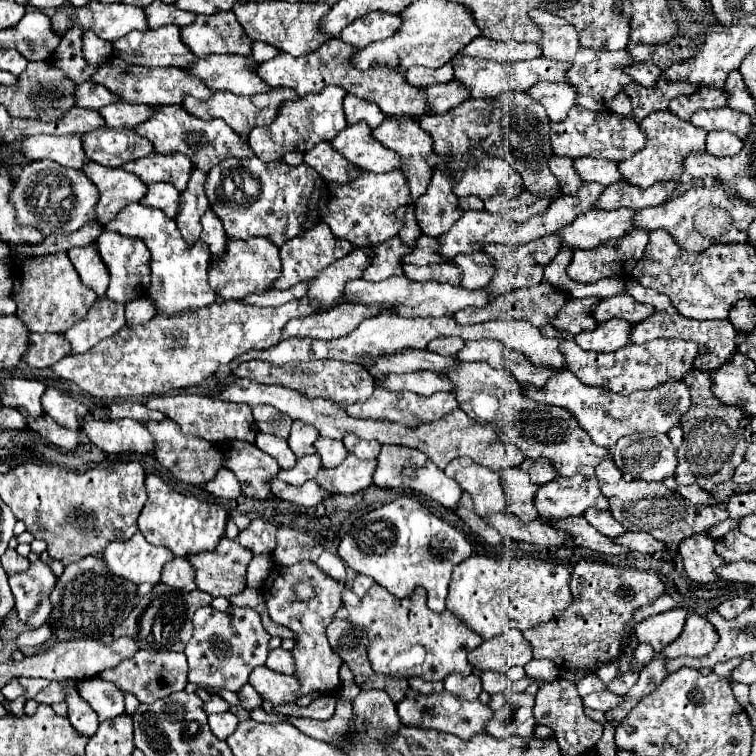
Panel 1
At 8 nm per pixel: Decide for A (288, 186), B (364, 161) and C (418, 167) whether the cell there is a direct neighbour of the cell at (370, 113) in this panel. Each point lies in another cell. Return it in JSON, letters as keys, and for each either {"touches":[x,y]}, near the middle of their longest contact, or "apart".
{"A":"apart","B":{"touches":[364,122]},"C":{"touches":[380,123]}}

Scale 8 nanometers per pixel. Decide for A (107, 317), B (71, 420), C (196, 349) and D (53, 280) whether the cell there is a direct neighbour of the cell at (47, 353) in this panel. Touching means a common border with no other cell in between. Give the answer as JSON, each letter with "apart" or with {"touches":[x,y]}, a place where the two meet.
{"A":{"touches":[66,342]},"B":"apart","C":{"touches":[59,360]},"D":{"touches":[45,332]}}

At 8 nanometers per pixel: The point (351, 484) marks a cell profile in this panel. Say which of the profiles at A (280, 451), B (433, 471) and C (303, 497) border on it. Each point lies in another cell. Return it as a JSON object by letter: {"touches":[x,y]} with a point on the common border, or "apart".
{"A":"apart","B":{"touches":[374,471]},"C":{"touches":[322,486]}}

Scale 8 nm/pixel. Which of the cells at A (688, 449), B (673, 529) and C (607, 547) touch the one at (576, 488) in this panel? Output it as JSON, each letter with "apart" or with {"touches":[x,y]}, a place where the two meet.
{"A":"apart","B":{"touches":[602,492]},"C":{"touches":[566,519]}}

